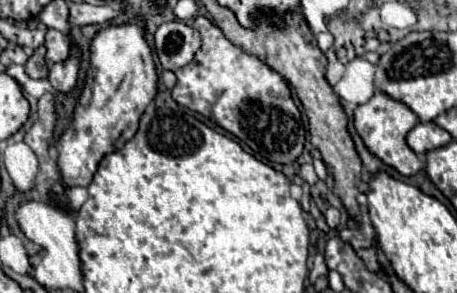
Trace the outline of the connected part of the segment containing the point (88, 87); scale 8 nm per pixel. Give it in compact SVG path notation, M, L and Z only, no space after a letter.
M137 17L127 25L111 25L103 31L99 31L95 35L95 39L91 41L91 69L89 69L87 83L83 87L81 99L77 103L73 123L63 133L61 141L57 143L57 151L59 151L57 165L61 171L63 187L67 187L67 189L77 187L77 185L87 187L97 171L99 161L107 153L119 151L125 145L125 141L129 141L137 133L139 119L155 95L157 95L157 73L155 73L151 49L143 37L143 21Z

